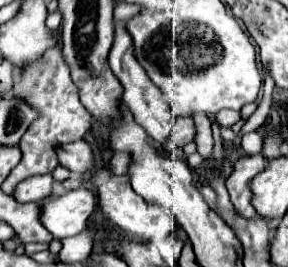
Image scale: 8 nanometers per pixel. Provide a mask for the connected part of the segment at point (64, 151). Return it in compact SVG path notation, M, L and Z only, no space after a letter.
M87 141L69 143L69 145L61 147L57 153L59 153L59 163L63 167L67 167L71 173L83 175L87 171L93 171L93 167L95 167L93 151L91 151Z

